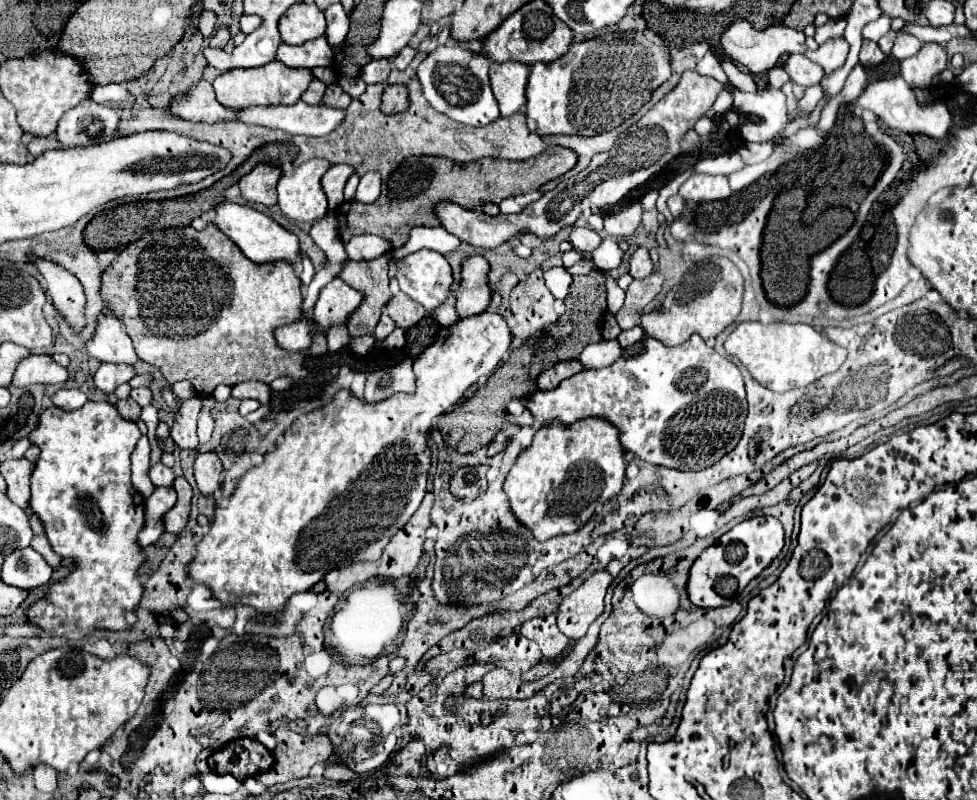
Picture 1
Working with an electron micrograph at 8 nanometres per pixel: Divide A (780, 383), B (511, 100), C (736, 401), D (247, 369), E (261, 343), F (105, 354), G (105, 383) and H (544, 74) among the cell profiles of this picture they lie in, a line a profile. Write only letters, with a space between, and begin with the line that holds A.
A
B
C
D E
F
G
H

